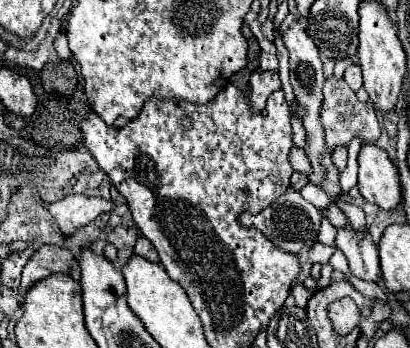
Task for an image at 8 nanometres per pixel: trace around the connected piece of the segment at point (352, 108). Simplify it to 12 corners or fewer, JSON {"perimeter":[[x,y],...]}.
{"perimeter":[[343,78],[323,84],[327,152],[381,134],[371,104]]}

